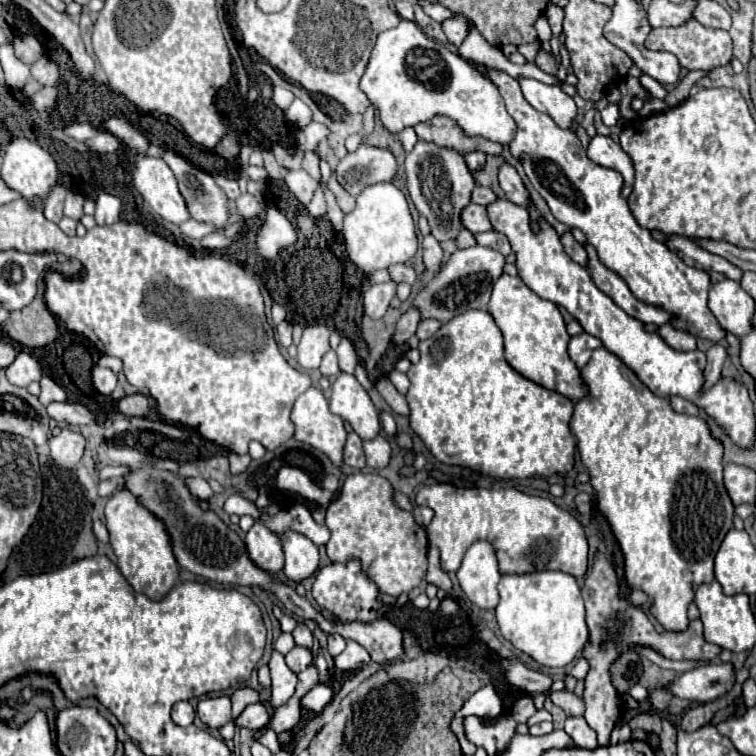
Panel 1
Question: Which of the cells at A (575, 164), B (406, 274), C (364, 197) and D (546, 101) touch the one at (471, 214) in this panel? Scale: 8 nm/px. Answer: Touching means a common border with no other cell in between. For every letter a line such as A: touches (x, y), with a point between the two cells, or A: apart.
A: apart
B: apart
C: apart
D: apart

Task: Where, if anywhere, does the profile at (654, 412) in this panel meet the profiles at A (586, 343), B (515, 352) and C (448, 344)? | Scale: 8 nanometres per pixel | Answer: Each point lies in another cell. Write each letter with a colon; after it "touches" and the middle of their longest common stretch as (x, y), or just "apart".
A: touches (590, 357)
B: touches (583, 385)
C: touches (570, 429)

